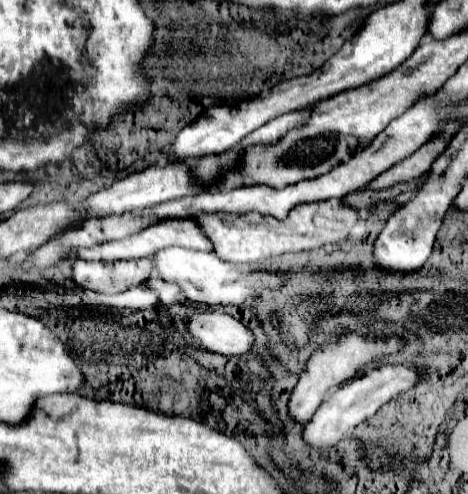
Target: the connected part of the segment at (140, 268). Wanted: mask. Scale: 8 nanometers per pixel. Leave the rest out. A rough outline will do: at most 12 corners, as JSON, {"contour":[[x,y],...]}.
{"contour":[[77,258],[79,286],[121,294],[153,276],[153,260],[87,262]]}

